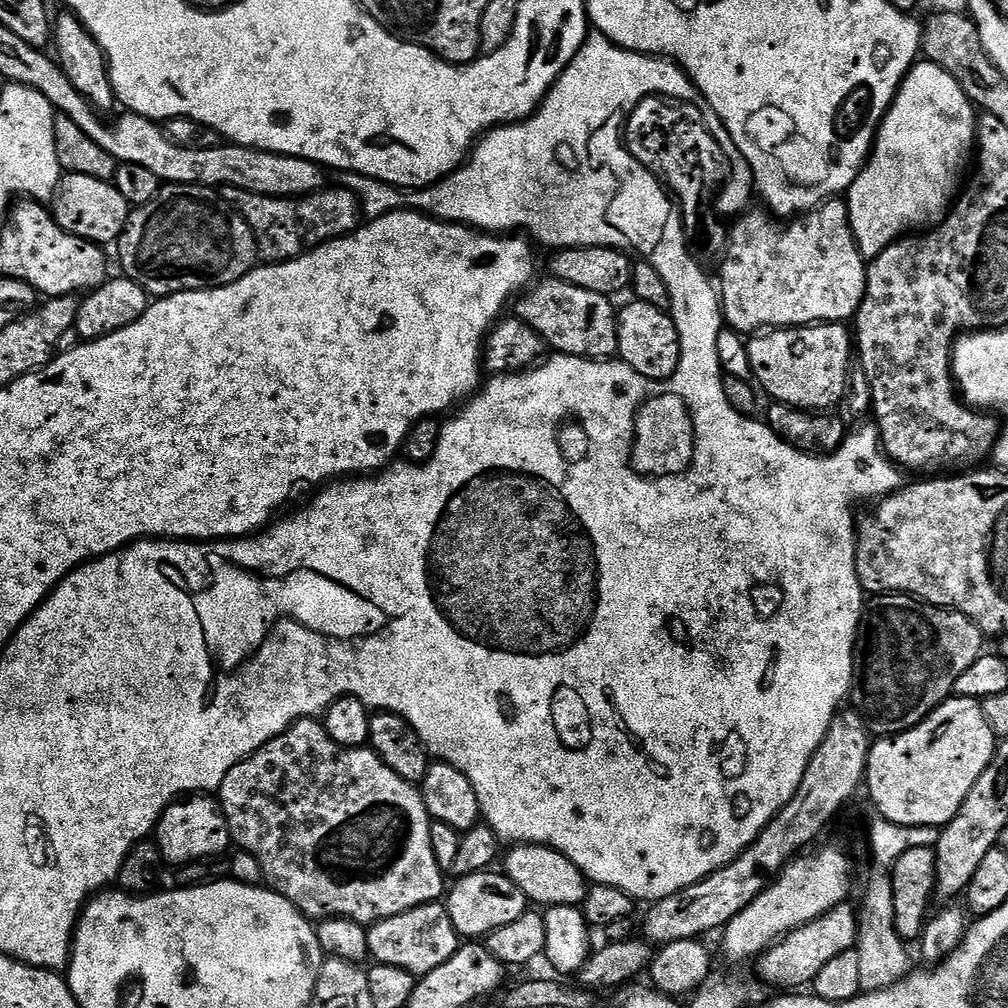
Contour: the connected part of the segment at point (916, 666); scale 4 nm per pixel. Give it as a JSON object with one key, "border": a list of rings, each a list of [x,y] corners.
{"border":[[[880,594],[869,599],[864,614],[860,618],[860,631],[856,633],[856,653],[854,654],[854,666],[852,667],[850,700],[856,711],[860,713],[860,717],[866,722],[866,726],[873,737],[898,736],[901,732],[921,724],[938,705],[943,704],[945,700],[953,695],[954,682],[958,682],[958,677],[985,651],[984,640],[986,641],[986,636],[985,633],[980,631],[980,627],[970,618],[966,618],[966,614],[955,612],[953,608],[938,608],[934,604],[917,600],[907,594]]]}

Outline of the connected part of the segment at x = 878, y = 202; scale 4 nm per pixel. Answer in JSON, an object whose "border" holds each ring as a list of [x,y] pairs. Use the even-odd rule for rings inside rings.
{"border":[[[917,62],[904,75],[884,121],[880,124],[871,153],[860,169],[860,177],[852,181],[852,187],[846,193],[852,233],[865,261],[876,260],[882,250],[886,250],[897,240],[917,230],[931,229],[948,215],[961,191],[968,155],[971,152],[973,155],[974,145],[977,143],[977,119],[978,112],[972,99],[964,93],[962,86],[949,72],[942,70],[942,66],[931,62]]]}

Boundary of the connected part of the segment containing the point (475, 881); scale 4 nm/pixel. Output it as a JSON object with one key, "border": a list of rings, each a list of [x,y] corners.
{"border":[[[489,870],[461,876],[456,885],[446,892],[446,907],[450,914],[450,922],[454,922],[457,932],[464,938],[487,938],[494,930],[502,930],[502,926],[510,926],[510,922],[518,922],[522,914],[529,911],[530,902],[514,882],[500,870]]]}

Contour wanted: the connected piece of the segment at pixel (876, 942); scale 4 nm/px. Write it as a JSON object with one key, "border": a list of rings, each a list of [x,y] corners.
{"border":[[[876,872],[864,884],[864,897],[858,903],[860,936],[856,939],[855,951],[860,960],[861,993],[877,992],[897,984],[909,975],[906,941],[894,926],[894,894],[892,881],[887,875]]]}

